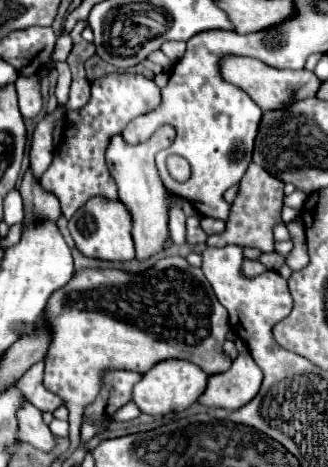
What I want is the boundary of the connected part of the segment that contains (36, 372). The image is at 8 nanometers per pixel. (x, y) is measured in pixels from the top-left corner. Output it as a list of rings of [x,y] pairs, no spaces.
[[[44,361],[34,363],[18,381],[18,389],[22,389],[22,395],[34,403],[40,411],[54,411],[56,407],[62,405],[62,399],[56,397],[54,393],[50,393],[44,385],[42,385],[42,369],[44,369]]]

